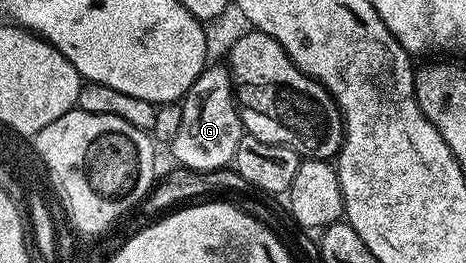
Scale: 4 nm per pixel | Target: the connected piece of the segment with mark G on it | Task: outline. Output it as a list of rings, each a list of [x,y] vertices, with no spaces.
[[[225,64],[213,65],[203,69],[196,83],[192,83],[185,97],[181,98],[180,131],[176,131],[176,135],[168,142],[168,149],[181,168],[199,169],[201,173],[227,168],[233,162],[236,147],[240,147],[240,139],[244,136],[229,68]]]

